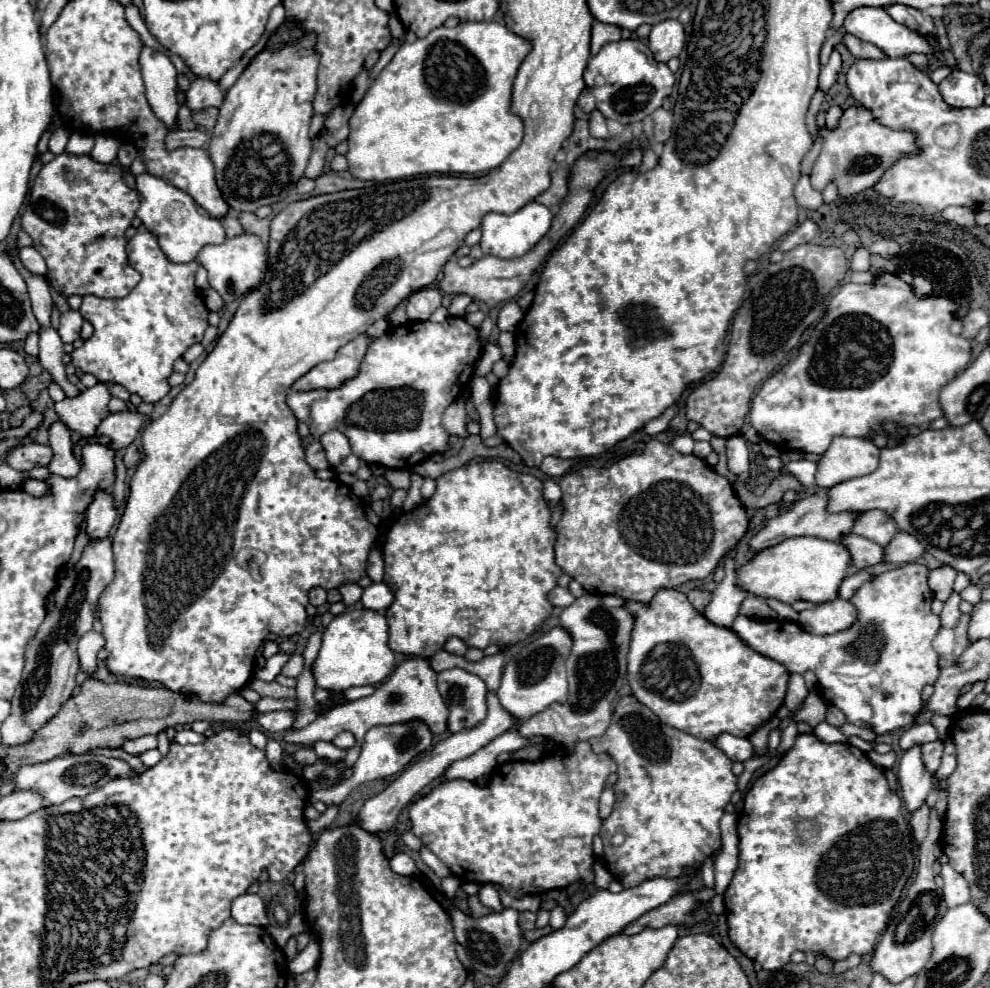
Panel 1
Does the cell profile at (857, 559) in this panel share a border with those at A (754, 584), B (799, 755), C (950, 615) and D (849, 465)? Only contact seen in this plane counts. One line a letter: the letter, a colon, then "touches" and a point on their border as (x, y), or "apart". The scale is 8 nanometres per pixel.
A: touches (848, 554)
B: apart
C: apart
D: apart

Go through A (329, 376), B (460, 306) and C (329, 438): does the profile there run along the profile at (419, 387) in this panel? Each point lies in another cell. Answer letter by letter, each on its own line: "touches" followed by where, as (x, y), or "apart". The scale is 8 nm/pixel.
A: touches (346, 378)
B: touches (457, 316)
C: touches (343, 434)

